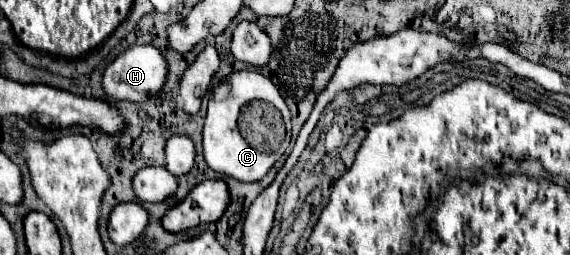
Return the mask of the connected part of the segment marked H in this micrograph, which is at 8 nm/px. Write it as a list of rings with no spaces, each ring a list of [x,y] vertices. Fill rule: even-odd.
[[[132,45],[120,57],[116,57],[114,63],[106,67],[102,83],[106,89],[106,97],[112,97],[116,101],[120,99],[146,101],[164,87],[166,75],[168,75],[168,61],[160,53],[160,49],[156,49],[154,45]]]

